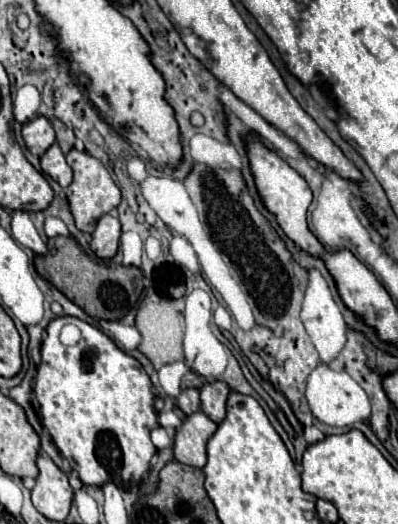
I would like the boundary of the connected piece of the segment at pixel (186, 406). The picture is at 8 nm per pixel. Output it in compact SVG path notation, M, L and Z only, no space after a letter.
M184 389L180 393L180 397L176 399L176 405L180 407L182 413L186 415L192 415L194 411L200 409L200 395L198 395L198 389Z

